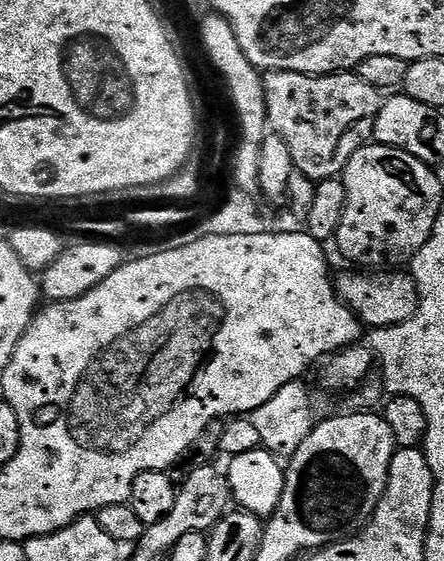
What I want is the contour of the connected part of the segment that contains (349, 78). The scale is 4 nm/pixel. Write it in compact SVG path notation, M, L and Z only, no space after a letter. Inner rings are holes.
M268 71L263 75L267 121L270 130L283 139L292 155L294 170L316 181L342 176L353 153L365 146L362 135L370 136L375 118L383 108L381 93L369 81L361 81L357 73L306 75L296 71Z

